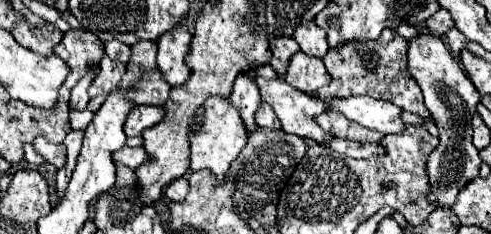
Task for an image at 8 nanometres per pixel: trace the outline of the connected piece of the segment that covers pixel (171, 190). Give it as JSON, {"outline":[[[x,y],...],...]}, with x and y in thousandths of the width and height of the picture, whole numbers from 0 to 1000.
{"outline":[[[369,756],[369,765],[356,765],[352,782],[340,791],[336,842],[348,850],[348,859],[369,859],[369,850],[377,850],[381,816],[385,816],[385,782],[381,782],[377,756]]]}

